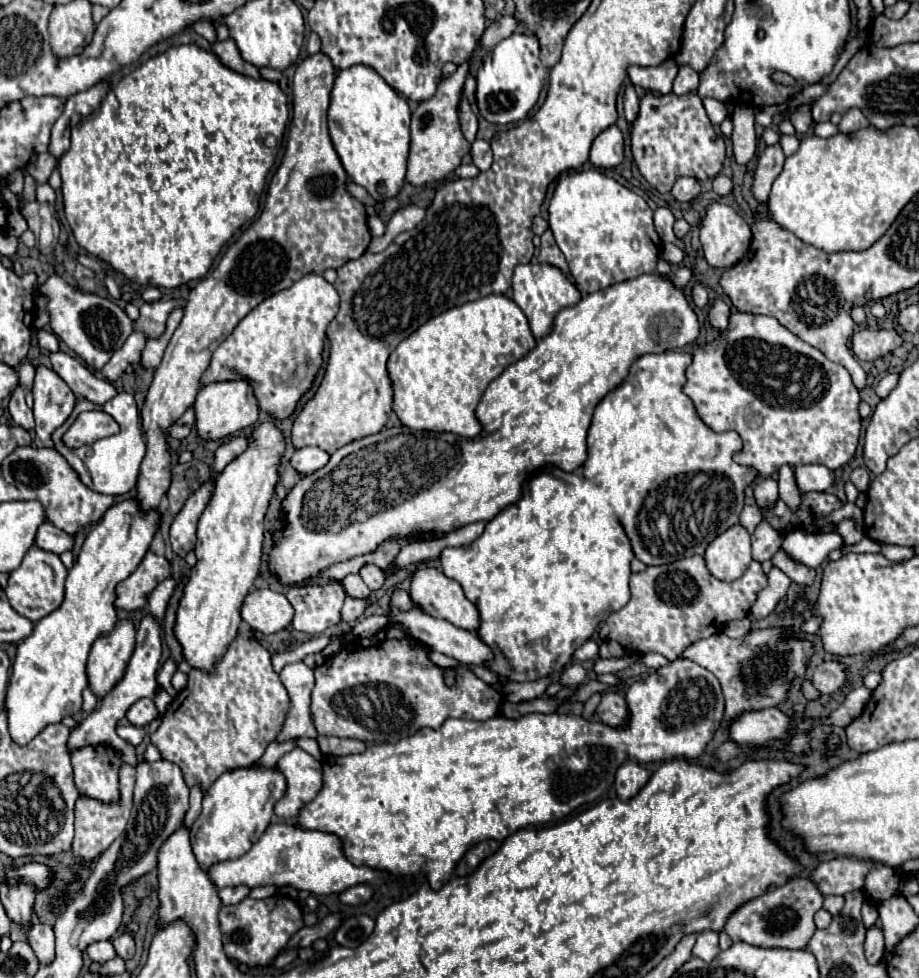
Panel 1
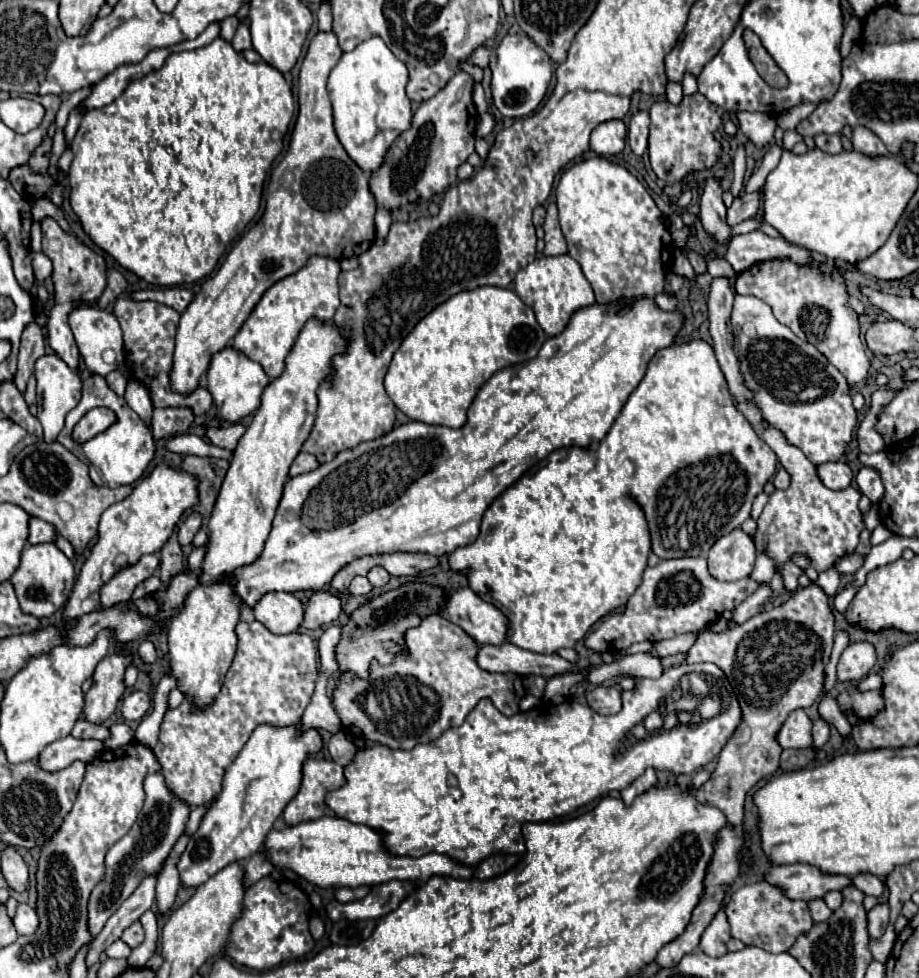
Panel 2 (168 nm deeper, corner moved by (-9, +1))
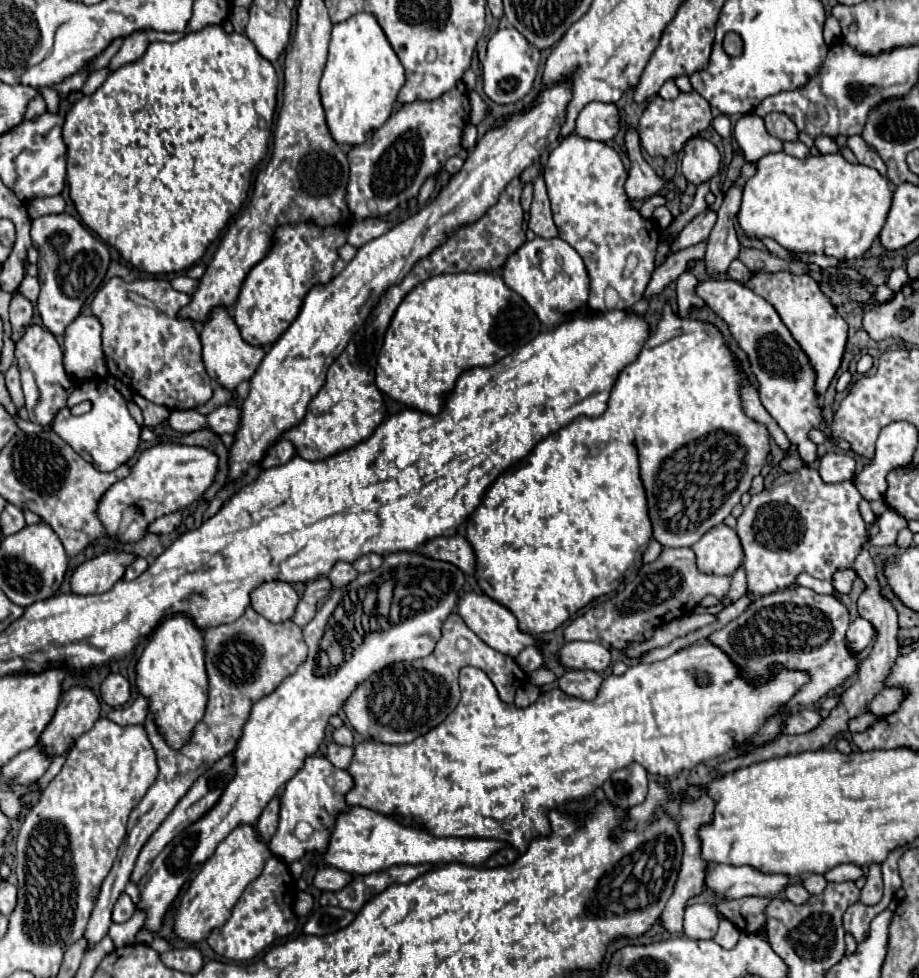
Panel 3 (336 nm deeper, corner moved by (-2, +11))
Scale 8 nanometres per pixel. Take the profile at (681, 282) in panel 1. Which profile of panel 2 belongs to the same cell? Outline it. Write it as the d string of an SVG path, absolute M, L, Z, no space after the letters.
M660 293L655 297L655 303L664 311L672 311L679 303L676 295L668 296L664 293Z

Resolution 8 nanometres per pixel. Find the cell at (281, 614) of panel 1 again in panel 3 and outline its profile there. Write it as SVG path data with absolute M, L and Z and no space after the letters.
M265 582L251 592L251 608L269 622L283 622L295 614L299 596L287 582Z

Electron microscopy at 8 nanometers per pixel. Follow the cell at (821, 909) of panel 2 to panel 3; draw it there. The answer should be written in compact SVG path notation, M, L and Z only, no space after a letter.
M791 884L785 888L785 896L793 904L805 904L809 900L809 892L803 888L803 884Z

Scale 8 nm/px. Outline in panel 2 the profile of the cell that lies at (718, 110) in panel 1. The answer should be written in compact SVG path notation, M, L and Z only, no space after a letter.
M738 112L736 116L740 122L740 130L756 148L764 148L766 144L772 144L776 130L776 120L772 116L762 112Z

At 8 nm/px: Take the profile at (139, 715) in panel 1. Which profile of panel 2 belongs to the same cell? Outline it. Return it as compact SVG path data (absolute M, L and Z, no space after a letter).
M132 692L122 700L122 716L126 720L140 720L150 708L150 698L146 692Z

